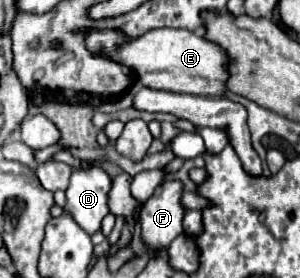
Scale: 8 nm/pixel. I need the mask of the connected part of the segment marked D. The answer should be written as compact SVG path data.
M99 166L75 170L67 188L67 212L89 234L101 230L103 218L109 214L111 178Z

